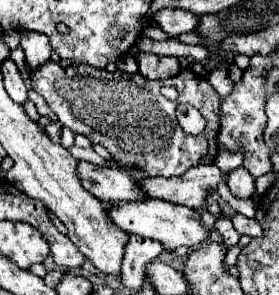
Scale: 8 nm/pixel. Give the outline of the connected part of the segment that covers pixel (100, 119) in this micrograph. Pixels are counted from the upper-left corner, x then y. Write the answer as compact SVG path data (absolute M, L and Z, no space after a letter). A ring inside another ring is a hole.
M49 60L31 76L33 76L35 92L47 100L49 108L55 112L59 122L63 126L71 128L75 134L87 136L93 144L101 144L103 148L107 148L109 154L113 156L113 162L119 168L125 168L125 170L137 168L145 176L179 176L197 164L213 162L217 152L219 152L217 150L217 132L219 132L221 98L207 80L195 76L193 72L185 70L181 76L177 76L177 88L179 88L179 100L177 102L171 102L171 100L161 96L159 88L163 86L163 82L147 80L139 72L137 74L127 74L121 70L109 72L105 68L93 68L93 66L83 66L83 64L71 64L67 68L61 68L57 62ZM179 102L191 104L191 106L201 110L203 118L207 120L207 126L201 134L197 134L197 136L185 134L183 128L177 124L175 108Z

